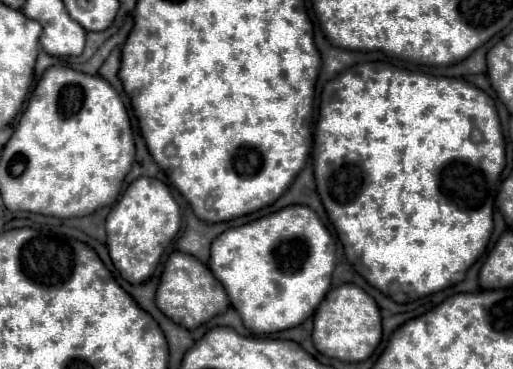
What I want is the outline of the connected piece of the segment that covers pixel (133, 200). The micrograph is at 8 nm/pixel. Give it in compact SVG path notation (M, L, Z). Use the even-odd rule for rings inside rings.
M138 177L106 217L106 247L114 267L128 283L144 283L154 273L166 245L179 231L180 211L168 185L152 177Z

